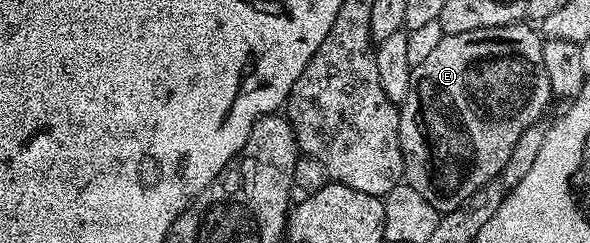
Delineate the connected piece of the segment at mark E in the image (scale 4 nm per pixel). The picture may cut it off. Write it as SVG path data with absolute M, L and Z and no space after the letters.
M521 22L443 35L440 45L436 45L424 61L410 68L407 95L398 112L404 182L440 213L464 206L482 187L495 182L504 165L508 165L520 133L535 126L552 102L548 73L544 73L542 60L543 36L533 26L526 26L530 25Z

